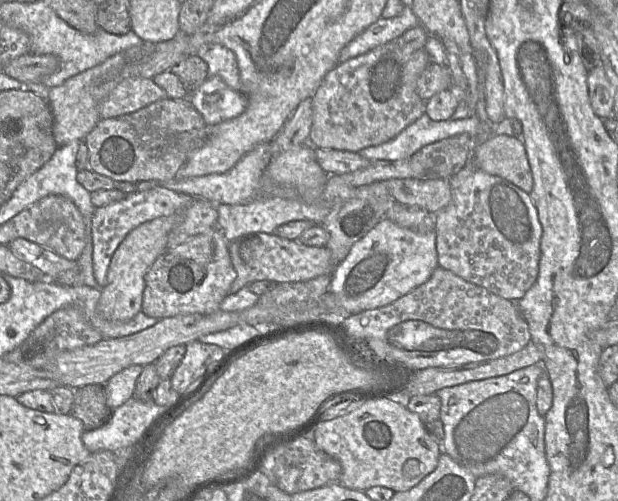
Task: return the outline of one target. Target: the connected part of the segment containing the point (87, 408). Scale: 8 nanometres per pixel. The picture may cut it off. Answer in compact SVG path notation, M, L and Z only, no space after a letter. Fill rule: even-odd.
M90 384L74 389L70 414L82 421L85 430L104 426L111 419L113 410L107 405L104 385Z

